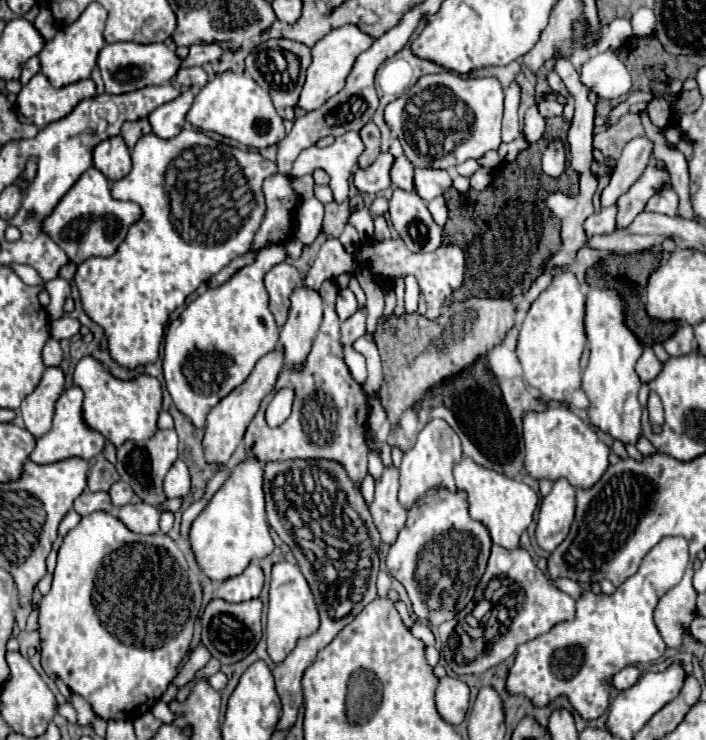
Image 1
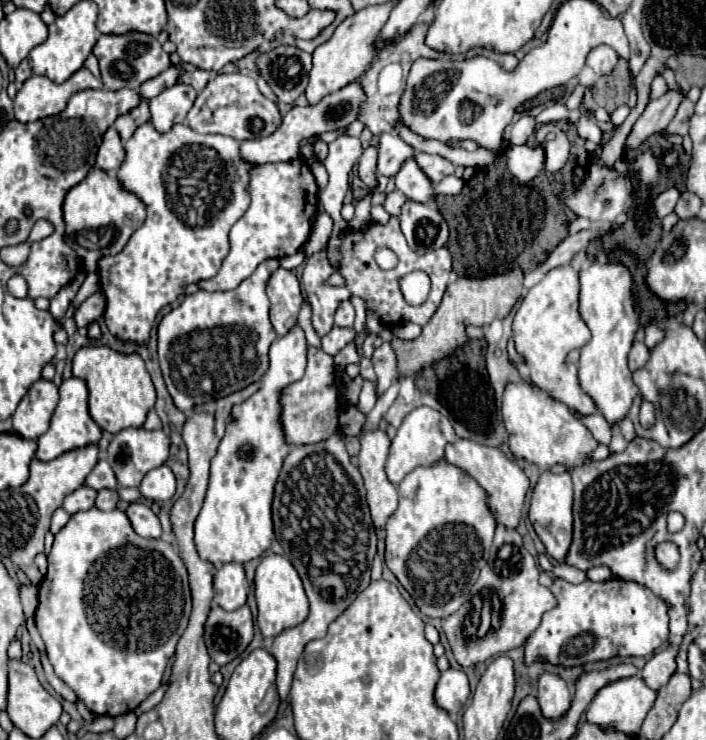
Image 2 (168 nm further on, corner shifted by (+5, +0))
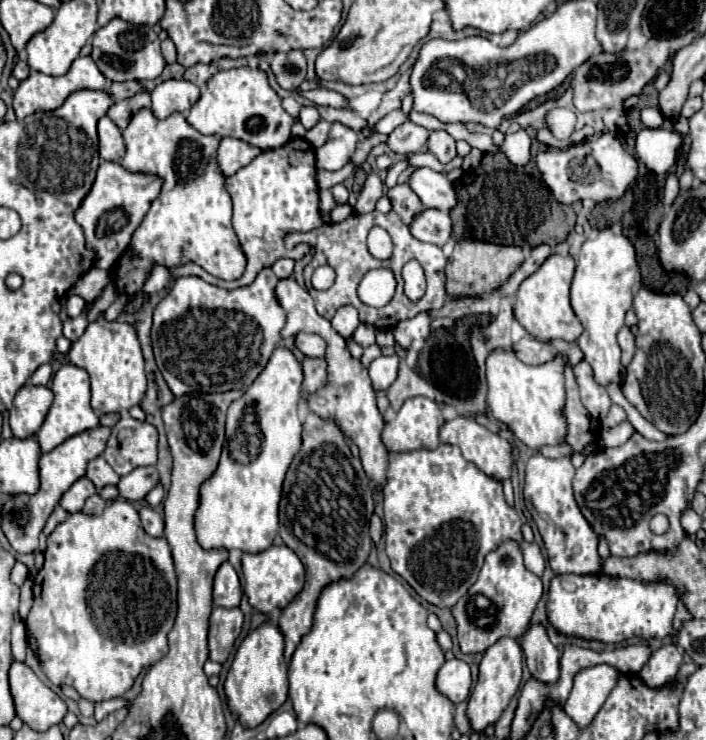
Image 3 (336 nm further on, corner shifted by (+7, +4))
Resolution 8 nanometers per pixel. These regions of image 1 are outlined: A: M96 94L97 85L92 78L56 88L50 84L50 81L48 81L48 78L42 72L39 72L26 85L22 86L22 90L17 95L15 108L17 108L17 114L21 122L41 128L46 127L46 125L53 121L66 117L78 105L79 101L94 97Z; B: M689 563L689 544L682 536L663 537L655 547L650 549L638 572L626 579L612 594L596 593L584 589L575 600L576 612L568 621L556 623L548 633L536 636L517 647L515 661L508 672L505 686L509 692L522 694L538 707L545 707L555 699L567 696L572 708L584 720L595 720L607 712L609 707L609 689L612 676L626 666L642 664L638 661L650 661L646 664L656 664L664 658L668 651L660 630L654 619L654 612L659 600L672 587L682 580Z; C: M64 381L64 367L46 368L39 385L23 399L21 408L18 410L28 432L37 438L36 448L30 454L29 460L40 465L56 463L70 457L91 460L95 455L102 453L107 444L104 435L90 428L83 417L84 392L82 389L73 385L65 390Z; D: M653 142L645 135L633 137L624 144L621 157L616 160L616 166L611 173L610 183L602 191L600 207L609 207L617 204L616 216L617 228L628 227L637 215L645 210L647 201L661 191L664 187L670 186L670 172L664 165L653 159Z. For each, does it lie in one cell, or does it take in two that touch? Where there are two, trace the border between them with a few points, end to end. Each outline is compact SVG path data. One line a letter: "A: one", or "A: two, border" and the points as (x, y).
A: one
B: one
C: two, border (64, 389), (54, 405), (51, 426), (44, 434), (37, 438)
D: two, border (652, 159), (636, 177), (636, 180), (617, 199), (617, 203)

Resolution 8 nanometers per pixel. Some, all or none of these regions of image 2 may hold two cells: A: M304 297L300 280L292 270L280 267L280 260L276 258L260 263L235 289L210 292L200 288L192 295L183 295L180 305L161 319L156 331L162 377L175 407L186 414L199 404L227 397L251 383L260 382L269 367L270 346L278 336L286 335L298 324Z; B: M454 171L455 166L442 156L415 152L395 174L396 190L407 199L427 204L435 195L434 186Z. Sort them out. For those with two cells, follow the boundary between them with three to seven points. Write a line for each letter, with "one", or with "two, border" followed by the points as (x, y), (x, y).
A: two, border (279, 265), (270, 274), (265, 283), (265, 293), (269, 302), (269, 319), (277, 336)
B: two, border (414, 158), (416, 165), (433, 186)

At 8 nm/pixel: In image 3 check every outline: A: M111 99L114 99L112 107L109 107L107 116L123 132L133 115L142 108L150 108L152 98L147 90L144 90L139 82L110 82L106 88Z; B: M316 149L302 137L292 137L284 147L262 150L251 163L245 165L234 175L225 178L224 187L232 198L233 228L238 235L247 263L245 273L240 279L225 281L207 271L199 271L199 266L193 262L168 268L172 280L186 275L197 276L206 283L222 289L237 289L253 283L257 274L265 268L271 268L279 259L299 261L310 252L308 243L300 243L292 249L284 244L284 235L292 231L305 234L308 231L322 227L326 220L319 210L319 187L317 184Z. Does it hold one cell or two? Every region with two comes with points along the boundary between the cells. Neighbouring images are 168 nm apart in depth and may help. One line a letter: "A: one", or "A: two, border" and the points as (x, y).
A: two, border (143, 90), (138, 90), (131, 96), (114, 102)
B: one

